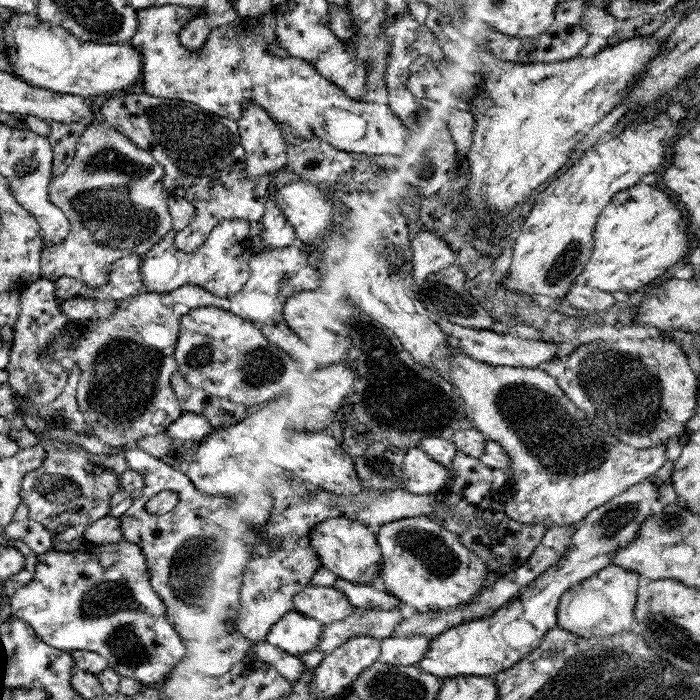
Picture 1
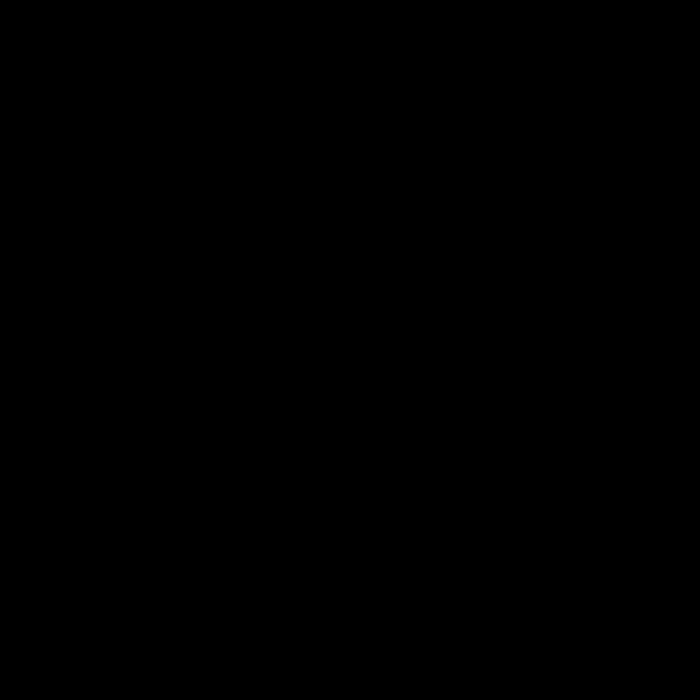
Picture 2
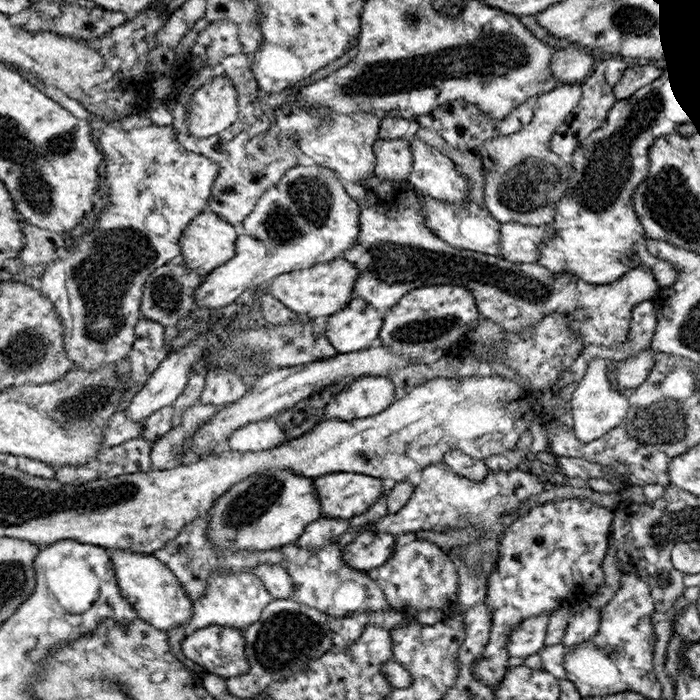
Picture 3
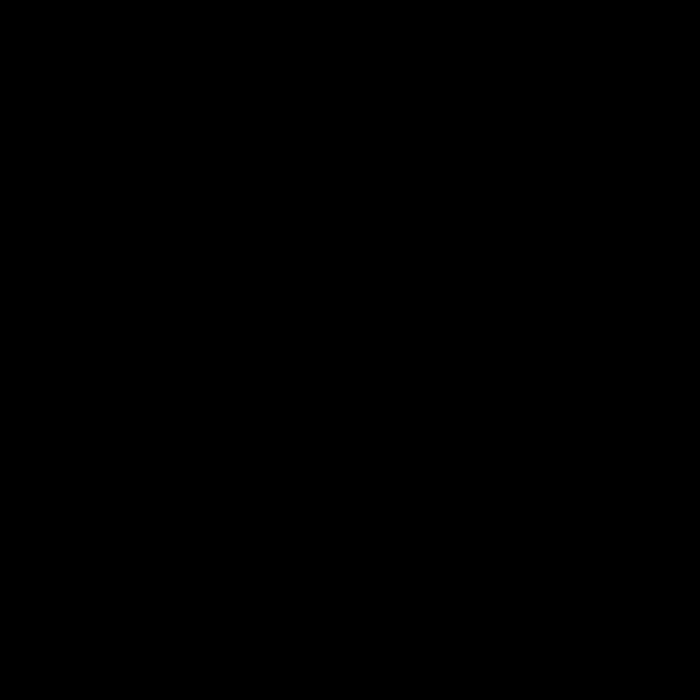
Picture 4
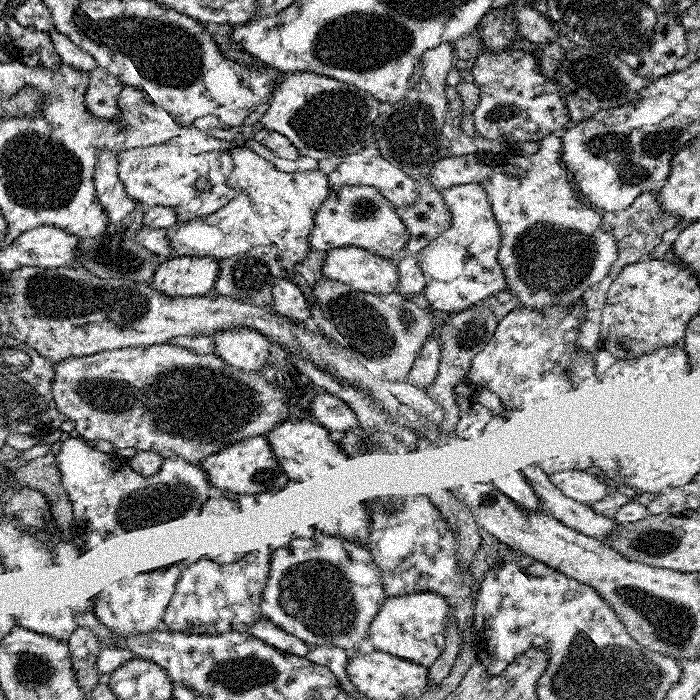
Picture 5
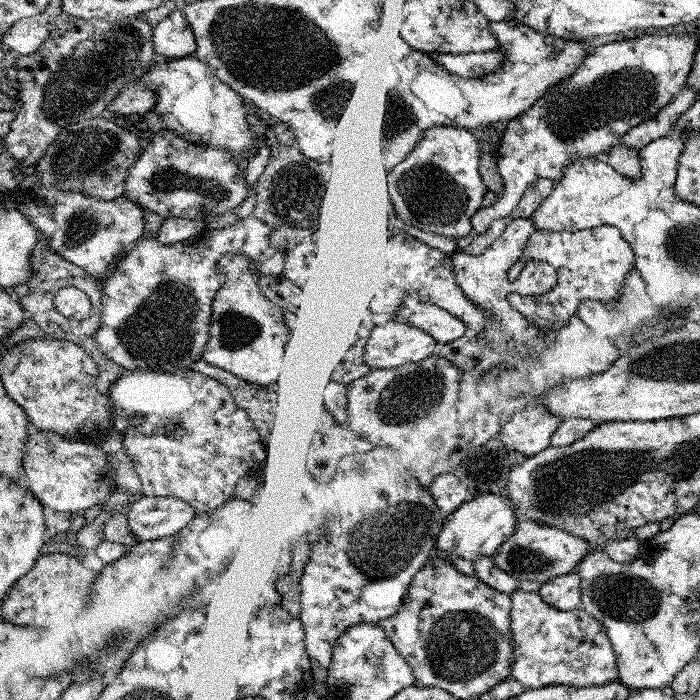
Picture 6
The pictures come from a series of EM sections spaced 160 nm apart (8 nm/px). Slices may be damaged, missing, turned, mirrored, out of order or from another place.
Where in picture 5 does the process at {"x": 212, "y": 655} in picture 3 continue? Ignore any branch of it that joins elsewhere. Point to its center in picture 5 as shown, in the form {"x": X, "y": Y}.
{"x": 381, "y": 678}

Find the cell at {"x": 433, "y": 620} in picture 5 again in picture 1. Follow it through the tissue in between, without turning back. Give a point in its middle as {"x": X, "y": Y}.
{"x": 407, "y": 651}

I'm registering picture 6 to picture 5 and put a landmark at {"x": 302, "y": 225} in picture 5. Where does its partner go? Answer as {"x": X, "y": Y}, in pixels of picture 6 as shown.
{"x": 465, "y": 315}

